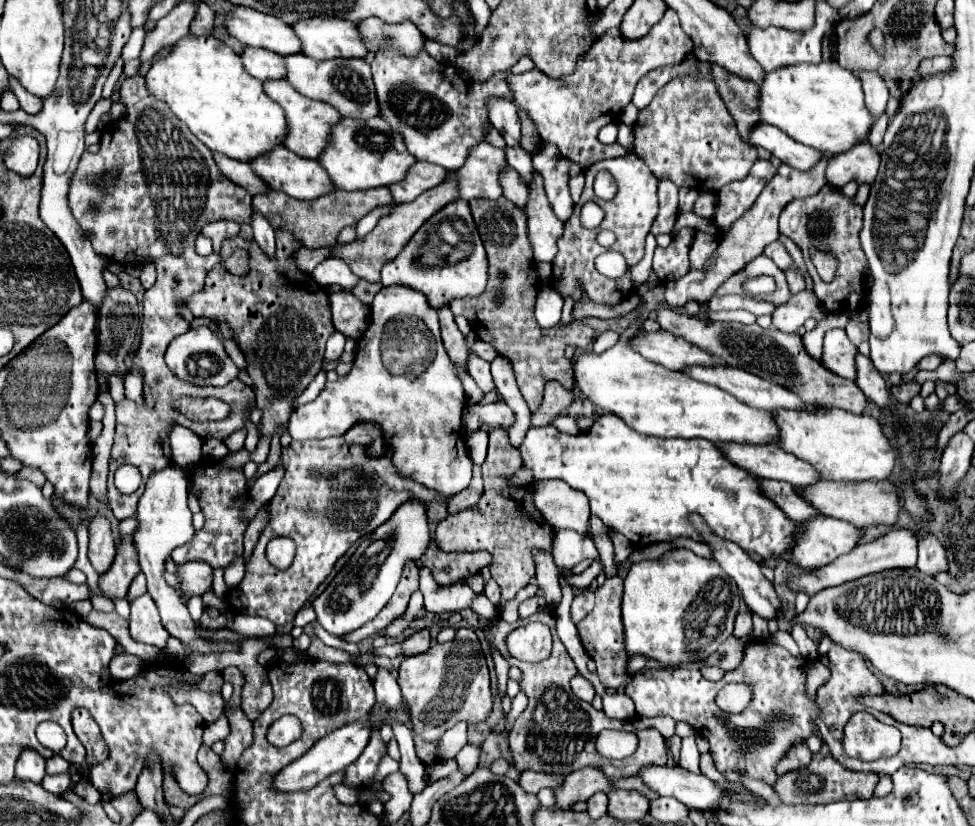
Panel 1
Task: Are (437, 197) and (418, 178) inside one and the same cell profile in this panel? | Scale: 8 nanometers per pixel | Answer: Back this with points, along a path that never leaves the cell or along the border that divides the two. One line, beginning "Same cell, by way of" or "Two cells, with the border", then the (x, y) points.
Two cells, with the border (395, 203), (412, 203), (424, 192), (440, 187), (440, 184), (443, 184), (444, 180), (447, 179)

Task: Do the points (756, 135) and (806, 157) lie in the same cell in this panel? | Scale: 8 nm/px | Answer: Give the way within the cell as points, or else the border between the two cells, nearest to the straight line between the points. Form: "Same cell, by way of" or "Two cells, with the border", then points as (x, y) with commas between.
Same cell, by way of (781, 147)

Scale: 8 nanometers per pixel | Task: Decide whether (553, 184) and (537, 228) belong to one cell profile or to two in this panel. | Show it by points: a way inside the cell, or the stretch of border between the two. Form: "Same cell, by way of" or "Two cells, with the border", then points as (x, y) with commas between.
Two cells, with the border (535, 173), (541, 176), (545, 195), (548, 197), (548, 202), (554, 214), (565, 223)

